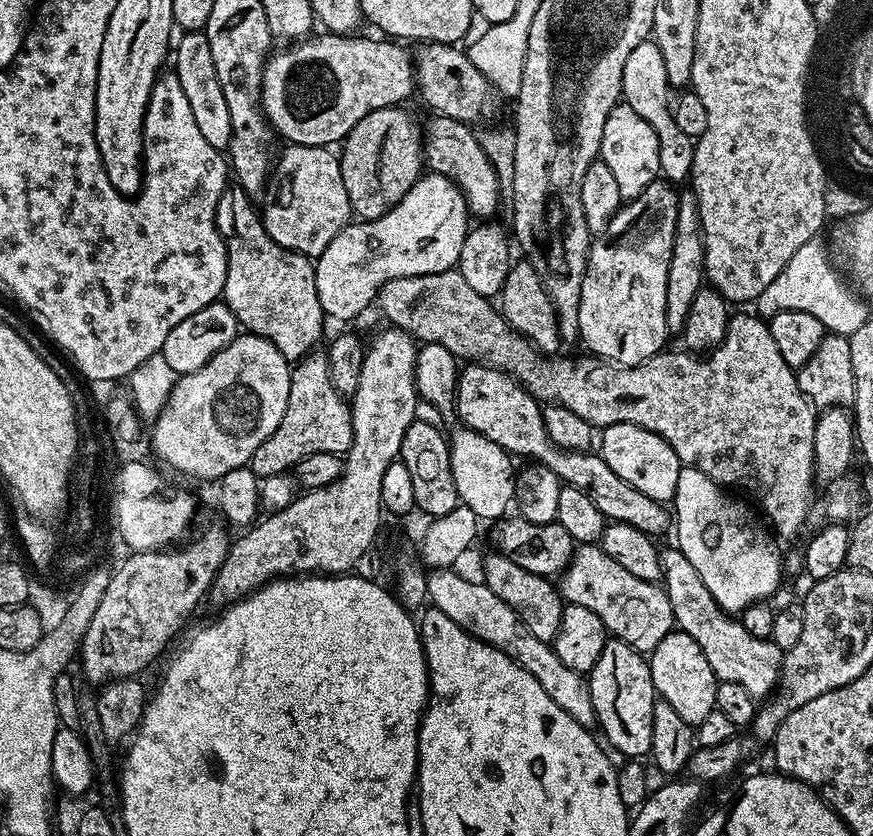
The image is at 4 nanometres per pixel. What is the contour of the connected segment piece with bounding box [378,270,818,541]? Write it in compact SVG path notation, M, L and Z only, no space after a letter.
M459 270L439 272L438 274L422 274L421 276L398 278L397 280L386 282L380 287L378 308L379 304L381 314L388 319L387 323L410 333L413 340L425 344L437 343L439 346L444 346L449 350L450 354L456 357L457 361L487 364L489 368L497 368L498 371L505 372L507 376L515 378L525 388L535 390L537 393L544 392L545 397L543 396L543 399L548 404L561 404L566 410L574 410L574 414L578 414L578 418L582 418L587 424L592 425L593 429L603 430L614 426L615 423L632 423L636 427L642 427L656 435L660 435L665 442L670 444L670 449L674 450L674 454L677 455L683 467L702 470L702 474L710 477L715 484L723 484L729 490L739 490L741 493L749 492L760 503L761 509L759 508L759 511L763 513L766 520L766 515L768 515L769 521L767 520L767 523L771 525L775 535L781 541L792 540L803 530L804 523L807 522L808 515L812 512L812 484L814 485L816 474L814 428L818 412L817 409L812 407L812 401L804 395L804 391L798 386L794 369L786 366L786 361L782 358L782 350L778 350L767 323L759 315L753 314L751 311L749 311L750 313L744 312L748 310L737 311L740 313L737 316L735 313L729 319L728 329L722 338L722 342L705 356L693 354L687 350L679 350L680 352L665 350L659 352L656 356L651 356L646 362L635 364L632 368L625 368L611 362L596 362L596 365L588 372L588 364L584 360L571 360L570 357L564 356L565 354L552 355L539 352L522 333L510 327L506 322L506 318L501 314L499 307L489 297L478 294L478 290L471 288L470 282L466 282L466 278L462 278Z

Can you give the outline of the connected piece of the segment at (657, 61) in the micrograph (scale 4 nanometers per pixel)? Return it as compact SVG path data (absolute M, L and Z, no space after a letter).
M649 38L634 46L634 50L626 57L622 66L620 94L623 103L628 104L630 110L638 114L638 118L646 118L646 122L650 122L650 126L658 134L658 162L663 179L669 182L687 181L692 175L696 145L693 137L682 134L682 130L678 130L678 122L674 122L673 105L670 103L673 92L674 89L666 78L666 62L662 59L662 50L658 50L656 41Z

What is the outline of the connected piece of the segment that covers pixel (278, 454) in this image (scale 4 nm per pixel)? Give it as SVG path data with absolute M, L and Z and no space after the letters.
M313 350L295 361L290 378L290 398L286 398L286 414L282 414L278 430L274 430L274 434L270 434L270 438L254 450L250 467L261 481L271 476L282 476L310 458L310 454L340 456L347 453L353 438L349 401L334 388L327 355L323 351Z

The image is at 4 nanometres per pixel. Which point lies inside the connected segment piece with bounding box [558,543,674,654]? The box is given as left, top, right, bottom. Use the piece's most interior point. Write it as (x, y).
(636, 611)

